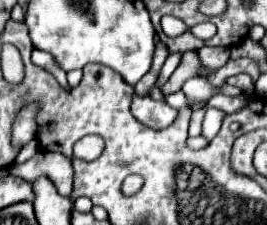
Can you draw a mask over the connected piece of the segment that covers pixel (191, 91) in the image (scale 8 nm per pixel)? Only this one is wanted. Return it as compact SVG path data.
M197 77L197 79L191 79L183 85L183 93L187 95L187 99L191 103L207 103L211 97L215 95L229 95L229 97L237 97L241 95L241 91L237 87L231 87L231 85L221 85L221 87L213 87L209 83L209 79L205 77Z

